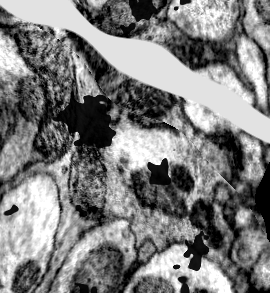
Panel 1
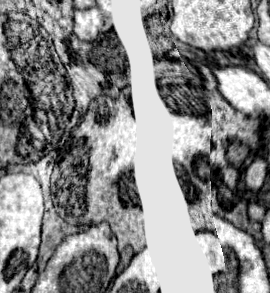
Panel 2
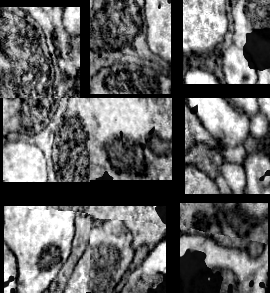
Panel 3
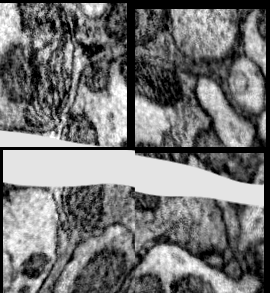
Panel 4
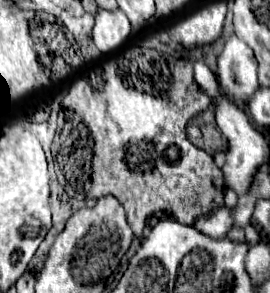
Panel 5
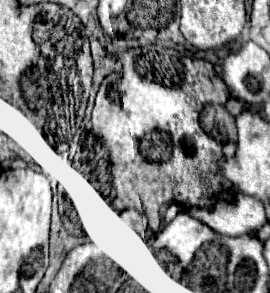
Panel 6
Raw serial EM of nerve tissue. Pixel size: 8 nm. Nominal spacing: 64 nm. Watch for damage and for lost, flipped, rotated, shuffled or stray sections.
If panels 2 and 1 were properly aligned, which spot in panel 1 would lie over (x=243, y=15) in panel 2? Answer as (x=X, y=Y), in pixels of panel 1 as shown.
(x=231, y=5)

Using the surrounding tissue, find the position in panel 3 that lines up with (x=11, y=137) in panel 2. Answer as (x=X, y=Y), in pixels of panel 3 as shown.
(x=14, y=106)

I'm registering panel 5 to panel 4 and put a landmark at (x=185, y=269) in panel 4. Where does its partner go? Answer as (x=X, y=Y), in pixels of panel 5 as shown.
(x=188, y=244)

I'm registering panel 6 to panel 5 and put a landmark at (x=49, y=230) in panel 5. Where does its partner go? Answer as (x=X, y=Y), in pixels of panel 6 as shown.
(x=44, y=270)

